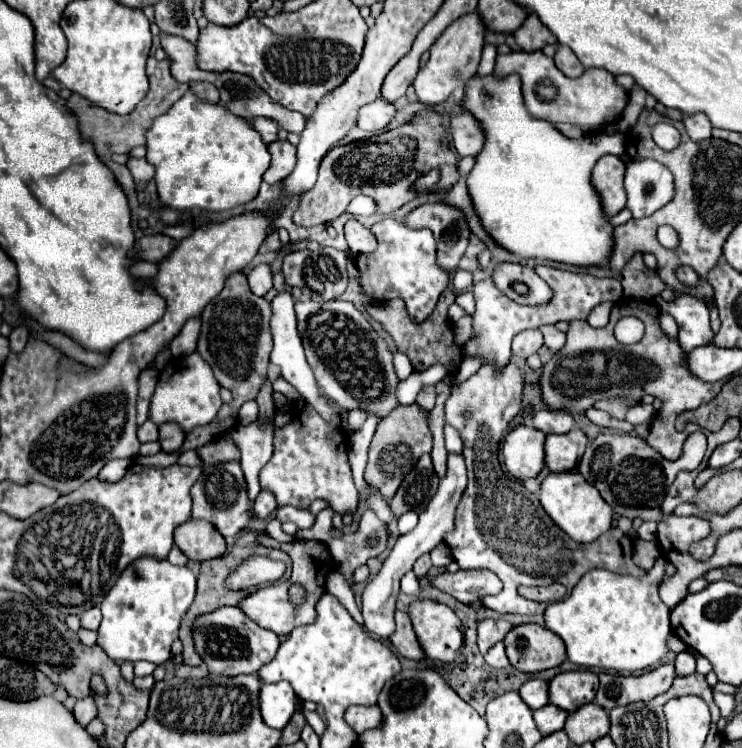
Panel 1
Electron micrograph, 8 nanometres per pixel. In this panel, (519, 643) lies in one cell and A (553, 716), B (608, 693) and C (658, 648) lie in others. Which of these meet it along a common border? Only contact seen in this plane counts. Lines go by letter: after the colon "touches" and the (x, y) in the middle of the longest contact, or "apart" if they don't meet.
A: apart
B: apart
C: touches (559, 637)

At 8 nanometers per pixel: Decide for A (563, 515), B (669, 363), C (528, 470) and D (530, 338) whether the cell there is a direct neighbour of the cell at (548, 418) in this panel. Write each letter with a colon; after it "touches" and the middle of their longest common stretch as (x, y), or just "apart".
A: apart
B: touches (559, 409)
C: touches (538, 429)
D: apart

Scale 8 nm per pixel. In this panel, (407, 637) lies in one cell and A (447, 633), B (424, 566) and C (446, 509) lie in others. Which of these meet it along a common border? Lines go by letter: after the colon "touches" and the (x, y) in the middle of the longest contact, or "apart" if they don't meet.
A: touches (415, 634)
B: apart
C: touches (394, 623)

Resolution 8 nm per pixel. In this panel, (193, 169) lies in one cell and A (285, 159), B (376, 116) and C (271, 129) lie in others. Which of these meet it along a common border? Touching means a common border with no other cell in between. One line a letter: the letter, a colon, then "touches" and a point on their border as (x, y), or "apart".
A: touches (270, 161)
B: apart
C: touches (258, 132)

